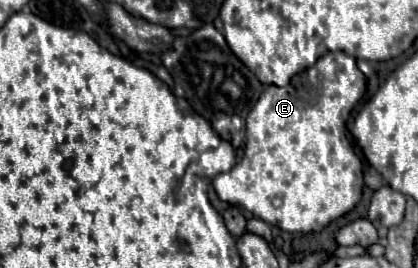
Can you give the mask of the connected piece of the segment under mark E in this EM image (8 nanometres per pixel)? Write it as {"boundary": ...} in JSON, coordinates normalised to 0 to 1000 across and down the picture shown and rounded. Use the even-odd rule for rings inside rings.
{"boundary":[[[818,190],[763,216],[754,250],[742,250],[725,276],[713,272],[682,325],[644,317],[589,437],[581,601],[505,675],[524,743],[581,772],[634,832],[663,840],[691,869],[754,869],[835,795],[864,743],[868,638],[859,586],[840,563],[825,511],[825,451],[868,362],[876,317],[878,295],[859,265],[852,224]]]}

